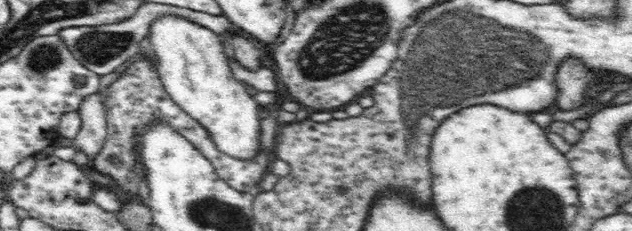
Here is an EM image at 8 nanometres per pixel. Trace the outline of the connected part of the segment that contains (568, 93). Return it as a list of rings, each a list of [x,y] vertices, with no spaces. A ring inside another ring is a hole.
[[[569,58],[558,65],[557,75],[554,76],[554,85],[561,89],[561,95],[557,95],[557,105],[563,109],[575,109],[581,105],[583,91],[587,89],[587,83],[591,81],[593,73],[587,73],[589,69],[583,69],[583,60]]]

